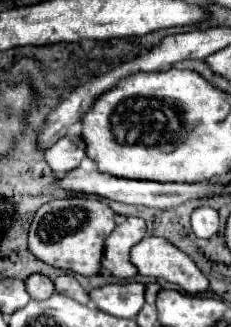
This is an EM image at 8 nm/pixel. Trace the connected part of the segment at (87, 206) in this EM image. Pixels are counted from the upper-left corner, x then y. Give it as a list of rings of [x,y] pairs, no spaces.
[[[96,198],[52,200],[36,212],[28,232],[28,248],[38,260],[50,266],[94,276],[100,270],[104,240],[114,226],[114,212]]]

